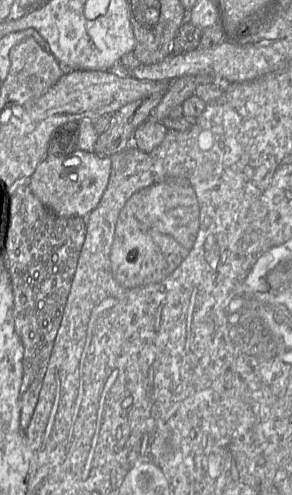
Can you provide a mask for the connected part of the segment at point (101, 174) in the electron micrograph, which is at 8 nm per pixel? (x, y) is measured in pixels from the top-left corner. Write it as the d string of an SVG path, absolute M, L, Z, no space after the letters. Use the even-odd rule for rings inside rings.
M75 150L66 155L48 153L30 177L30 189L51 212L62 217L86 217L99 204L111 174L111 157Z

